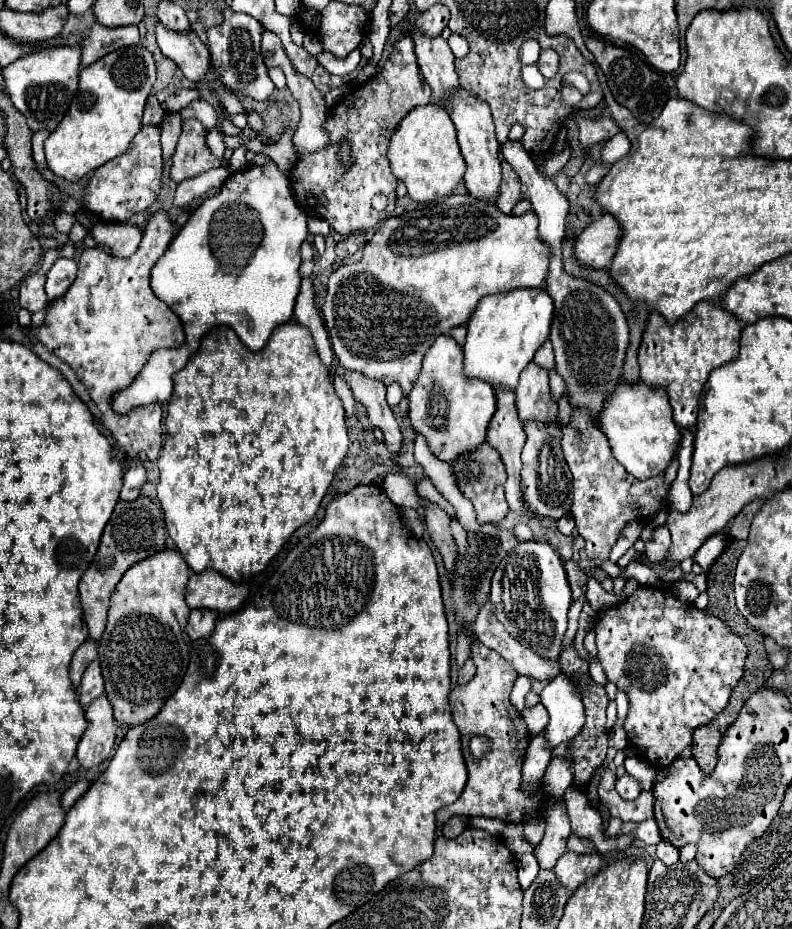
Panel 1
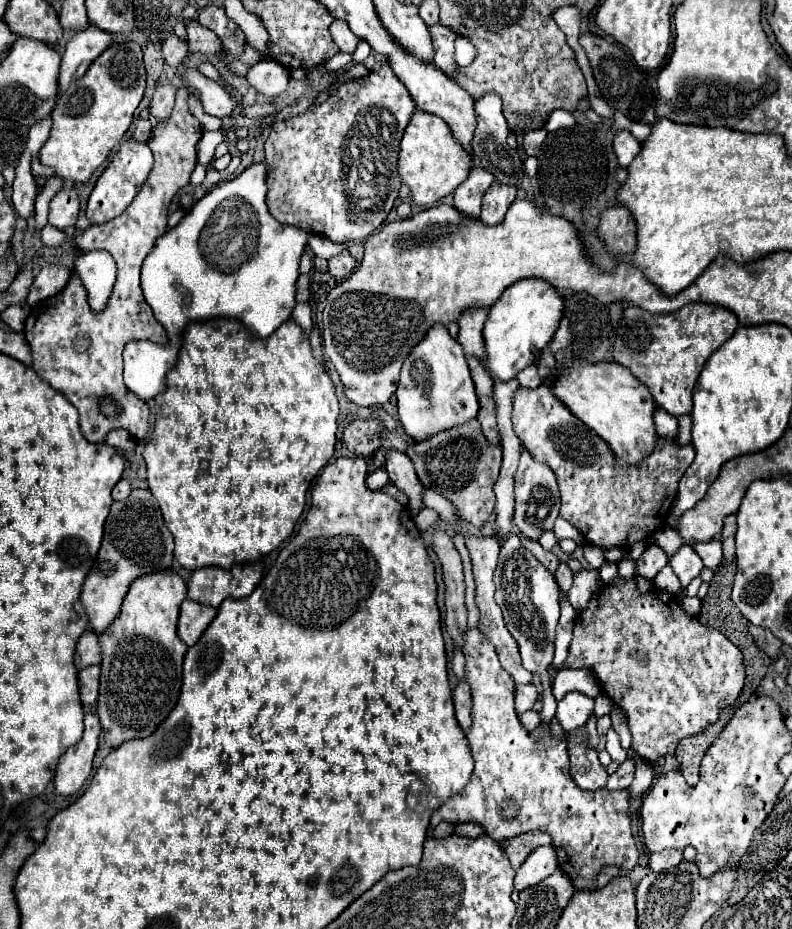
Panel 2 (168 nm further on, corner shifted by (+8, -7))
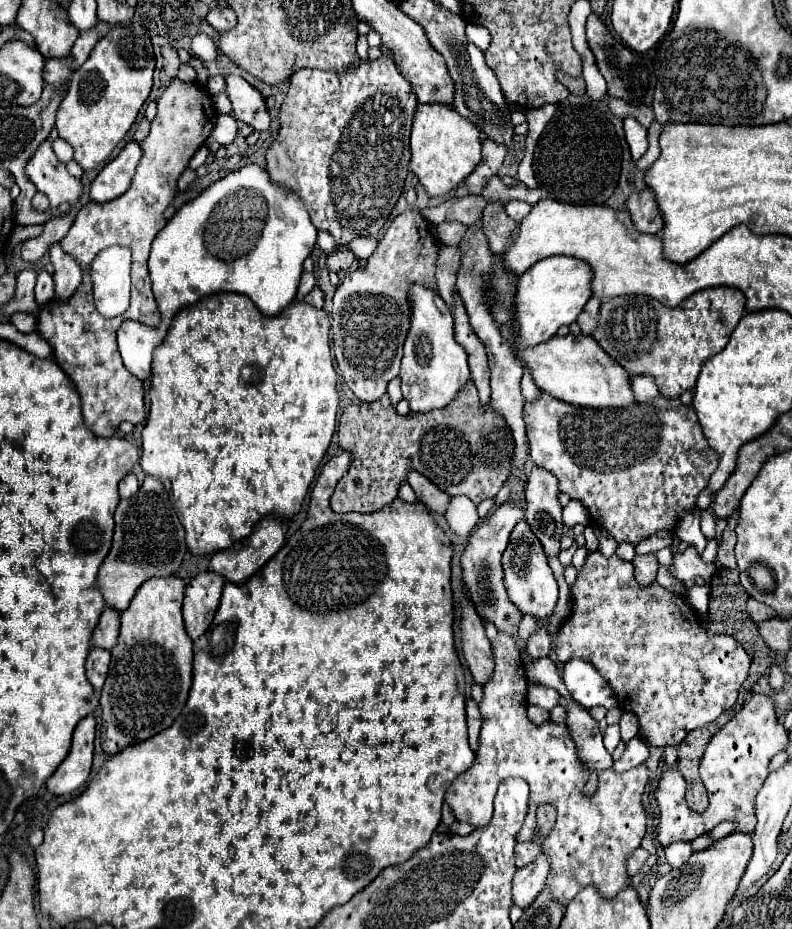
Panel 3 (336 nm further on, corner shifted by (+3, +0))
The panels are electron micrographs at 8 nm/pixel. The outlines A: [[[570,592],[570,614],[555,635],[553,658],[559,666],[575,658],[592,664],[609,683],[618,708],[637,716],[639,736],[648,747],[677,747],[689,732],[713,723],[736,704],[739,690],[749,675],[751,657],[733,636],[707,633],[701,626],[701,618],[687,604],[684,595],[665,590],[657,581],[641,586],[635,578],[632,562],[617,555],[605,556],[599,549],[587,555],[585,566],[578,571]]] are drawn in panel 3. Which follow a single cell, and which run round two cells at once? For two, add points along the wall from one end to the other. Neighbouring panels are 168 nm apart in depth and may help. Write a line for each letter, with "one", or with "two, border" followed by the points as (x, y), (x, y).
A: one

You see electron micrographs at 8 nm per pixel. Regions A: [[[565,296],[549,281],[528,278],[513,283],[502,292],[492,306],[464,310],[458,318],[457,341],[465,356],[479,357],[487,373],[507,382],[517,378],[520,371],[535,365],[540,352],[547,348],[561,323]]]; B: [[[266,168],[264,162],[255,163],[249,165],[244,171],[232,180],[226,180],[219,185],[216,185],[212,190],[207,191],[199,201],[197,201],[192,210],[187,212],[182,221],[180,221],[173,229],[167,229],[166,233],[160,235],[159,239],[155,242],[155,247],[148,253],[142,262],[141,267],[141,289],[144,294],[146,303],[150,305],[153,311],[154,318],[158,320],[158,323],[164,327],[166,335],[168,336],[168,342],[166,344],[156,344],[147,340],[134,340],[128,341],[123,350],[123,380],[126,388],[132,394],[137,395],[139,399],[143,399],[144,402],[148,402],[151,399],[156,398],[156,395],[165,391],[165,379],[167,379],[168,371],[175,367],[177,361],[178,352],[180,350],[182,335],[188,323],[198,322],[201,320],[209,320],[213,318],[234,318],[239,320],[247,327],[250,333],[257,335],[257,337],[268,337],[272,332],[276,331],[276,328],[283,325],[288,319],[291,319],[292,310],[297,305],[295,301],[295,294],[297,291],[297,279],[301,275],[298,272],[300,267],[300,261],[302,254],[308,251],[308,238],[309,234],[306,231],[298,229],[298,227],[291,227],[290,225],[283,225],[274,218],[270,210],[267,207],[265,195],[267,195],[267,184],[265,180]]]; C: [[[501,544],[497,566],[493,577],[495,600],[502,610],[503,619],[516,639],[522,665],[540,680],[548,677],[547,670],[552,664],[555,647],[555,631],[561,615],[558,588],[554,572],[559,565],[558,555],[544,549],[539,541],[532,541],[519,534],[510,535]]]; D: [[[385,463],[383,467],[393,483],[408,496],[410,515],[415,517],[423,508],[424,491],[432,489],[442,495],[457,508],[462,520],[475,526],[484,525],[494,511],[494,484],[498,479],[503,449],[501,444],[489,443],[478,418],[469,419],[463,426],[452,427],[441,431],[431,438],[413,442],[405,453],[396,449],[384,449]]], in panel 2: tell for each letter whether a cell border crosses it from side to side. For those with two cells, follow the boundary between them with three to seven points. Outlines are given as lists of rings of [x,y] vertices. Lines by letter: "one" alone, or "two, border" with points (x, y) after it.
A: two, border (490, 306), (481, 332), (485, 356), (481, 360)
B: one
C: two, border (522, 537), (522, 543), (552, 573)
D: two, border (405, 452), (414, 465), (415, 475), (425, 488)

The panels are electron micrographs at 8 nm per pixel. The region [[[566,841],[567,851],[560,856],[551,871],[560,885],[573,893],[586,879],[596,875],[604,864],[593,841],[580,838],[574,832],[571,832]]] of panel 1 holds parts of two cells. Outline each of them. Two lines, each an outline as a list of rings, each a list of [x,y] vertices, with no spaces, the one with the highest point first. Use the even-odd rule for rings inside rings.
[[[571,832],[568,840],[566,841],[568,852],[574,852],[577,854],[593,854],[597,852],[597,847],[593,841],[580,838],[579,836],[576,836],[574,832]]]
[[[568,852],[562,854],[551,871],[555,874],[560,885],[573,893],[576,887],[584,881],[596,875],[603,867],[602,855],[600,853],[577,854]]]

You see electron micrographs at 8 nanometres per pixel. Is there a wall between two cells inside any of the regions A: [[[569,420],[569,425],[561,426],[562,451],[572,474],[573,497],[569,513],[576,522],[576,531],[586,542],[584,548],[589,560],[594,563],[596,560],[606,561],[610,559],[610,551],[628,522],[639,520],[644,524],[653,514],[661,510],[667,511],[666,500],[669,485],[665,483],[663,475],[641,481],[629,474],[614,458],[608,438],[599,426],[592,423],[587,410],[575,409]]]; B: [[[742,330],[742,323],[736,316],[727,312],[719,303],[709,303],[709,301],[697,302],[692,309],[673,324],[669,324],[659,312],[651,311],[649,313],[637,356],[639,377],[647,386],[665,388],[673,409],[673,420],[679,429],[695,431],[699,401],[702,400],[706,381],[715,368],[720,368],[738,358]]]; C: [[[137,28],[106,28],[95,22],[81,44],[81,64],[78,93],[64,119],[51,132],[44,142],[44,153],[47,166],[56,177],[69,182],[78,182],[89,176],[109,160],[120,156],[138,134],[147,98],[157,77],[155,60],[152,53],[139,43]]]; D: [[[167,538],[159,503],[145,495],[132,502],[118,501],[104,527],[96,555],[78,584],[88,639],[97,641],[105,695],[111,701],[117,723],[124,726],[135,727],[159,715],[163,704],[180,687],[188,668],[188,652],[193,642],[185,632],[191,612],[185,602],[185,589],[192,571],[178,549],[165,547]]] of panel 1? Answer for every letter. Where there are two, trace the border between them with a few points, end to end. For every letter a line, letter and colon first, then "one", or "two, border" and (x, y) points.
A: one
B: one
C: two, border (139, 43), (112, 50), (83, 67)
D: two, border (165, 547), (134, 563), (121, 576), (110, 593), (105, 626), (97, 640)

